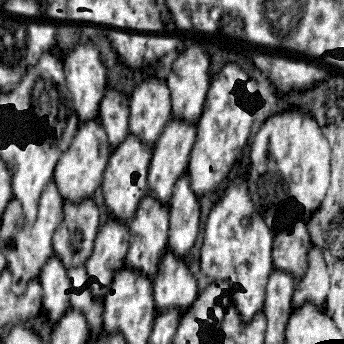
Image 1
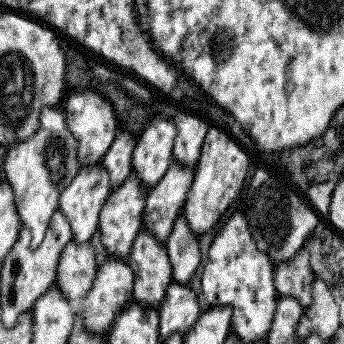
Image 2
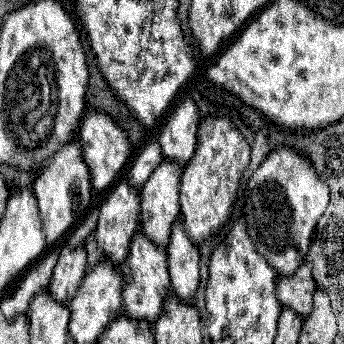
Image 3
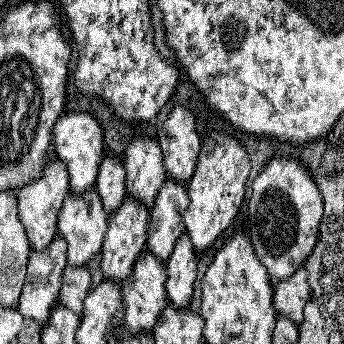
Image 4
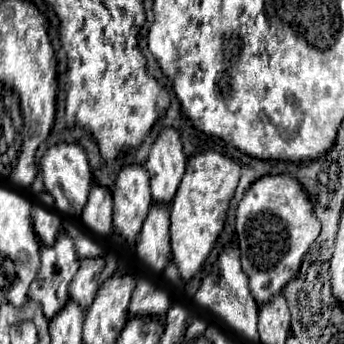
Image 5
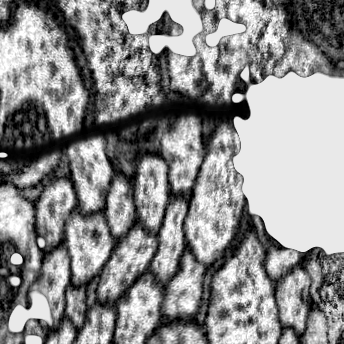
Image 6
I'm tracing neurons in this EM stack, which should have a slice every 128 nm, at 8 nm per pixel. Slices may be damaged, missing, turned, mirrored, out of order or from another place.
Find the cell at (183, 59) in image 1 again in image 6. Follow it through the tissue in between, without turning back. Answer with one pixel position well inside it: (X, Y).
(183, 146)

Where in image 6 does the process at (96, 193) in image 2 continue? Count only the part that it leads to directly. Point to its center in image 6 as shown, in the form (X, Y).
(89, 243)

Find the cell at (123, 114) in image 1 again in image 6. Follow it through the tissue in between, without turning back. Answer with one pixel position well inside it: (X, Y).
(120, 212)

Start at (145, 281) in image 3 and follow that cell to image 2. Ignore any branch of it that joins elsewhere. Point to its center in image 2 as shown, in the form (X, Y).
(153, 273)

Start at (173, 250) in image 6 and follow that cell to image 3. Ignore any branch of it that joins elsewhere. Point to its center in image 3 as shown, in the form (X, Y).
(159, 195)

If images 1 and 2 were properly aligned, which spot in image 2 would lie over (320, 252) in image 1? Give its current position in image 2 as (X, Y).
(322, 276)

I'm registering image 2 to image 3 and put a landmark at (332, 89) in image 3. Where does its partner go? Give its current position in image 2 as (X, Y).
(315, 105)

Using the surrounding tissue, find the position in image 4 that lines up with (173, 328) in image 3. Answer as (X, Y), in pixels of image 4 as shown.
(168, 327)

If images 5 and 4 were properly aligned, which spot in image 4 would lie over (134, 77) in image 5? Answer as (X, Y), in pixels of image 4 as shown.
(145, 62)

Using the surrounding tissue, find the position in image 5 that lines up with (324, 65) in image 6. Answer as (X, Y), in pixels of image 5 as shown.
(313, 52)

